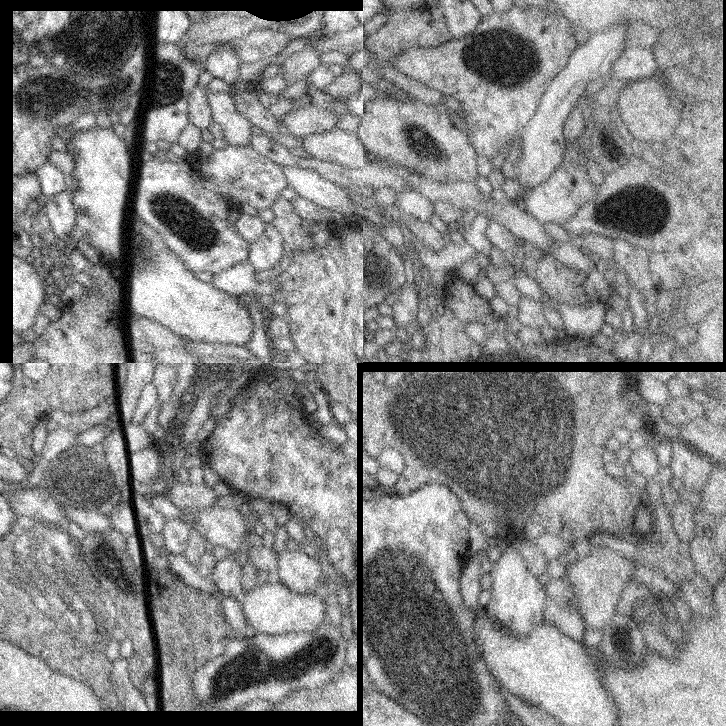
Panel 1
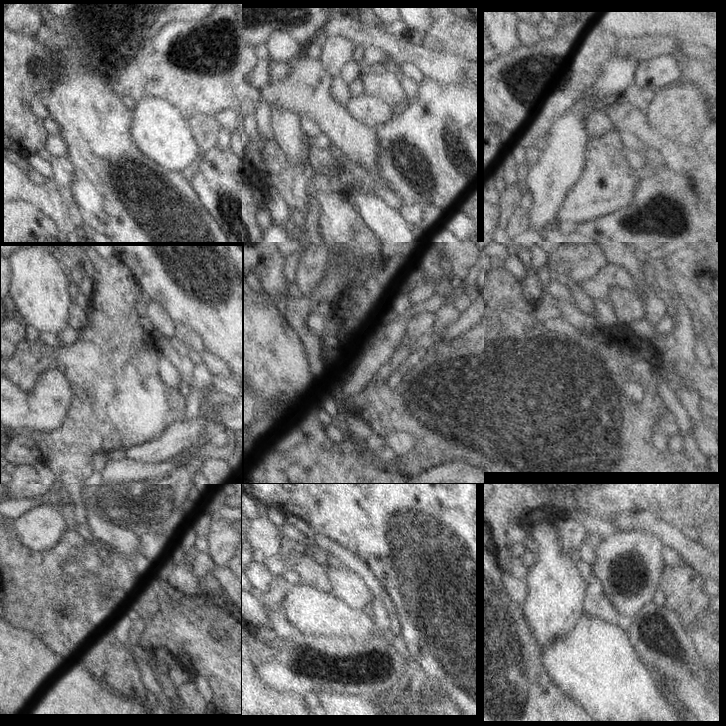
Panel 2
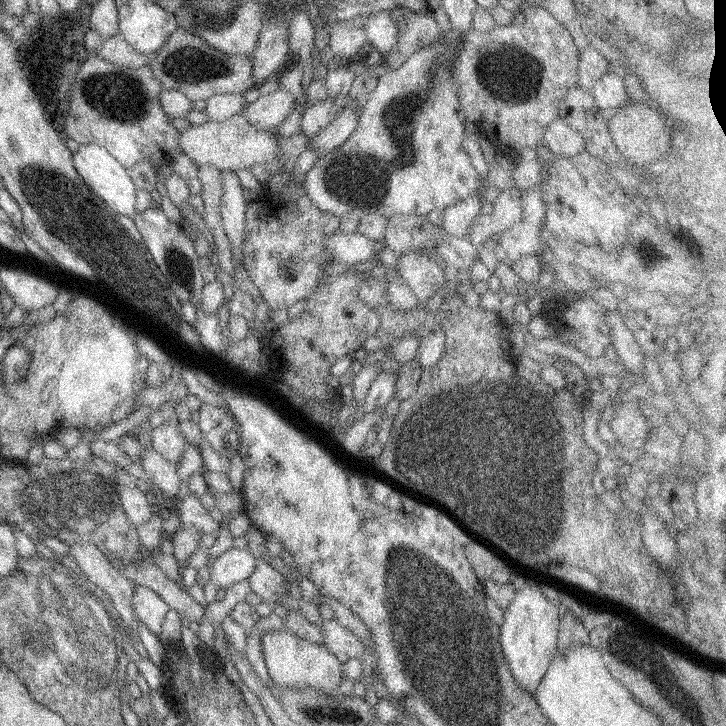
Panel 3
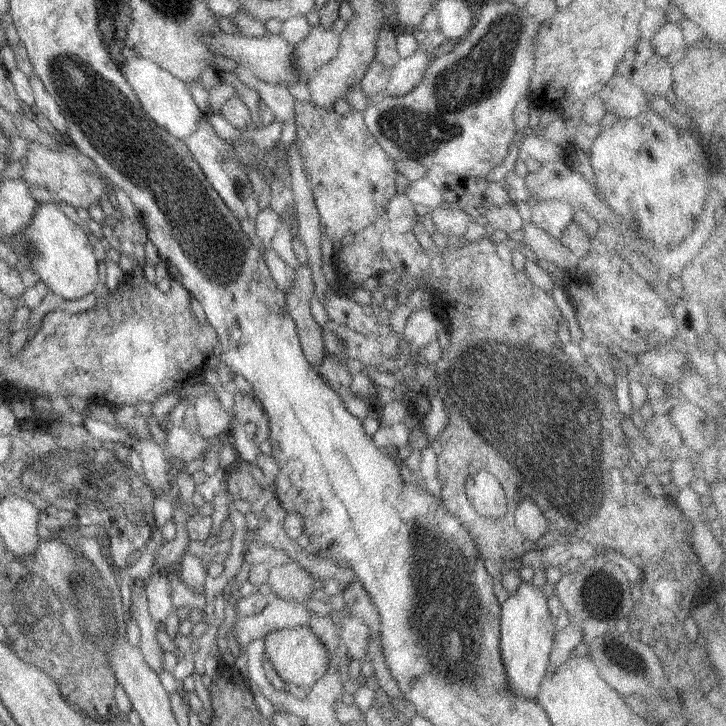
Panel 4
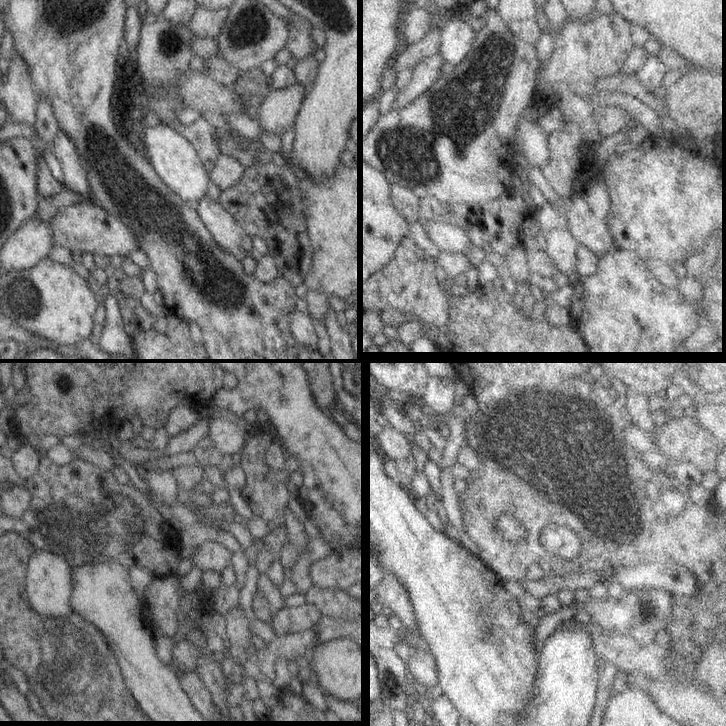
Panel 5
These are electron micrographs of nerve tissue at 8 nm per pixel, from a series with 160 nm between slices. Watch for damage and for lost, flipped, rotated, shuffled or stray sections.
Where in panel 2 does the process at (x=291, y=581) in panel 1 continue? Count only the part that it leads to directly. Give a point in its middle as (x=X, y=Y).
(x=347, y=587)

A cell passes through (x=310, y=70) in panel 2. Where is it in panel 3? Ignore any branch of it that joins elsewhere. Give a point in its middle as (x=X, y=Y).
(x=231, y=145)

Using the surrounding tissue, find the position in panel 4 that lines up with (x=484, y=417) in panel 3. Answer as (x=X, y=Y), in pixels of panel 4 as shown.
(x=529, y=377)

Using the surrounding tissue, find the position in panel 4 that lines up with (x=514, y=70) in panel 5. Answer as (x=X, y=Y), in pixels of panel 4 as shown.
(x=524, y=52)

